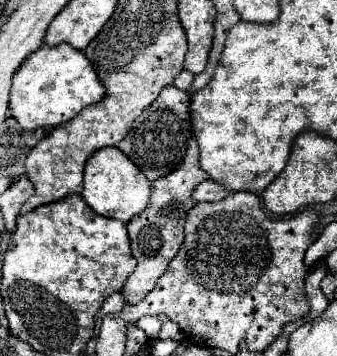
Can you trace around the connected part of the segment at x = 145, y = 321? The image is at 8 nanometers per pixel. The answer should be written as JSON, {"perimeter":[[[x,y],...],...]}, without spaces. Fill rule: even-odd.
{"perimeter":[[[143,316],[135,322],[137,328],[143,328],[143,332],[147,334],[147,338],[155,340],[159,336],[159,330],[161,330],[161,320],[157,316]]]}

